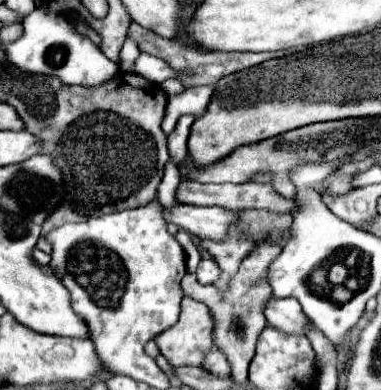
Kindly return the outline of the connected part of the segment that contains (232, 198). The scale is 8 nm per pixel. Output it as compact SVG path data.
M182 182L176 190L176 198L180 204L192 204L192 206L220 206L228 210L244 210L244 208L256 208L256 210L270 210L276 214L294 214L296 212L296 200L284 198L278 194L270 184L202 184L202 182Z

